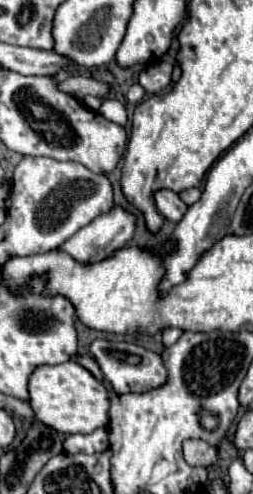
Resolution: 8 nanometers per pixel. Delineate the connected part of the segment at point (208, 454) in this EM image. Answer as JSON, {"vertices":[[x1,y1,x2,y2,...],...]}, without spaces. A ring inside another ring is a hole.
{"vertices":[[188,440,184,442,184,458,190,466,216,466,218,452,208,446,204,440]]}

